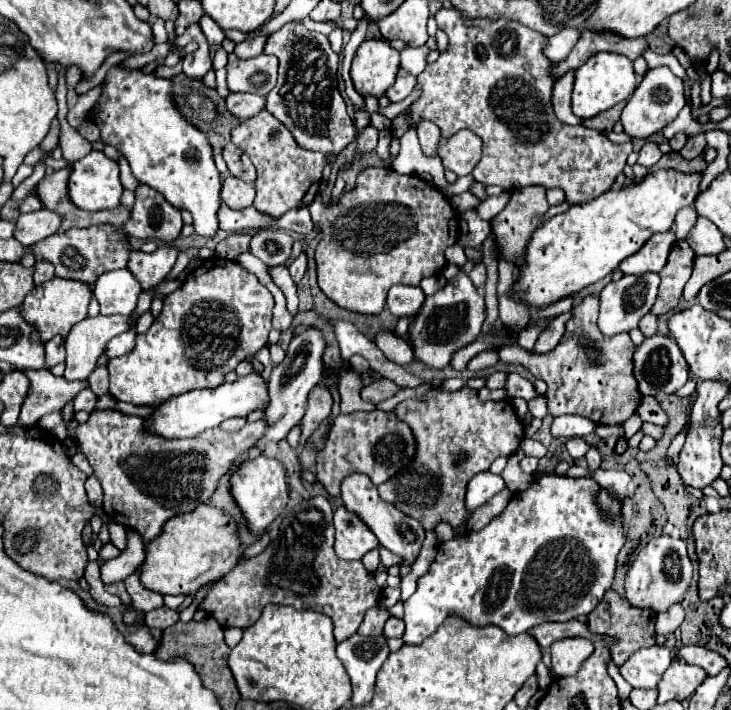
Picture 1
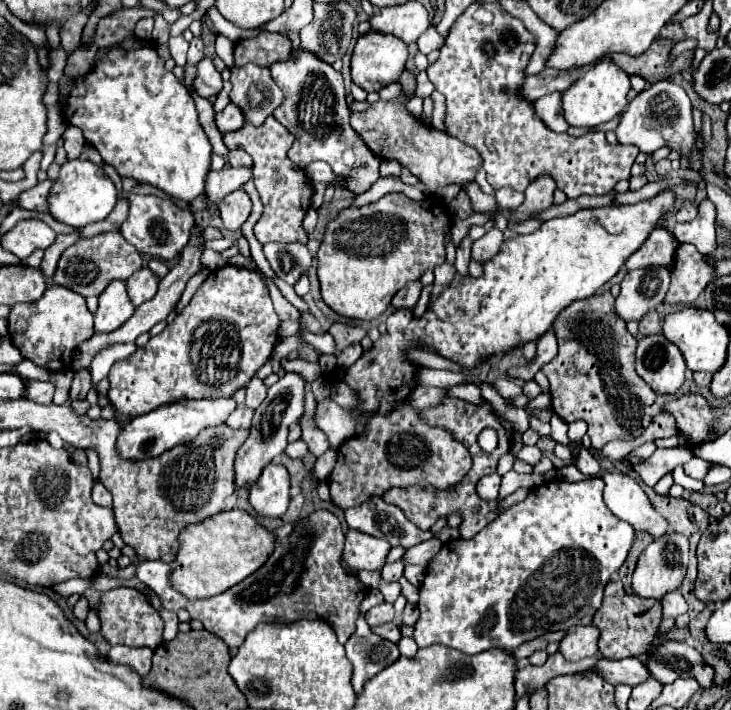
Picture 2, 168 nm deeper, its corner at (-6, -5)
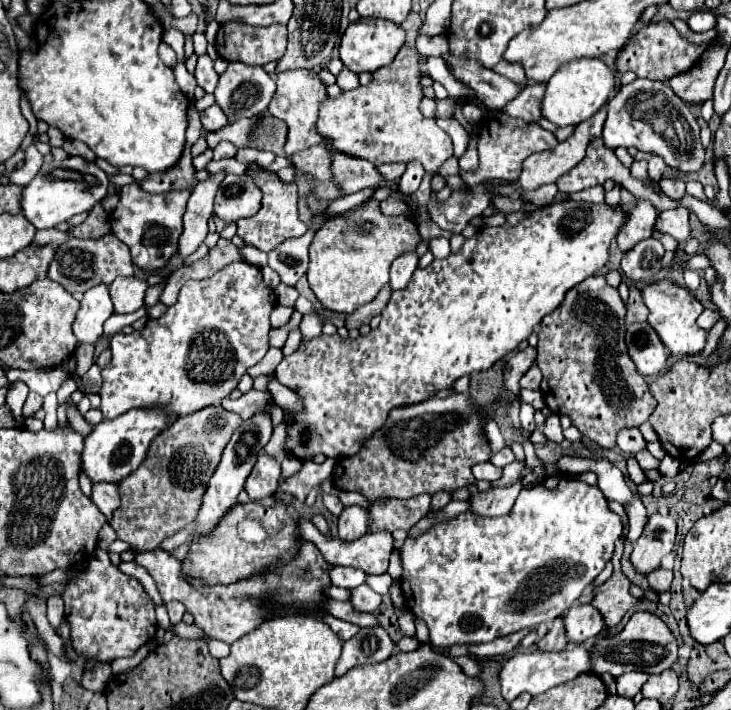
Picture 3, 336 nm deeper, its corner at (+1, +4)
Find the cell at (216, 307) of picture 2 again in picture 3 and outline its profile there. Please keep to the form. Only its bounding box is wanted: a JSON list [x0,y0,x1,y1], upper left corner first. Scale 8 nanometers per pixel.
[101,261,275,419]

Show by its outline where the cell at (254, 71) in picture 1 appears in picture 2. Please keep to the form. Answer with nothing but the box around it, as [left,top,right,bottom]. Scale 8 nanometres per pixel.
[230,64,284,124]

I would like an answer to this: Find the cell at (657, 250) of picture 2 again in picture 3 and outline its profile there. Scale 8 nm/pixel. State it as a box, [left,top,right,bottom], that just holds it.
[617,201,657,253]

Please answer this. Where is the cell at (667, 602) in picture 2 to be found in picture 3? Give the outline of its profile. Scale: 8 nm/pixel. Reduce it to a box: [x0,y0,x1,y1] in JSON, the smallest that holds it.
[649,569,673,593]

